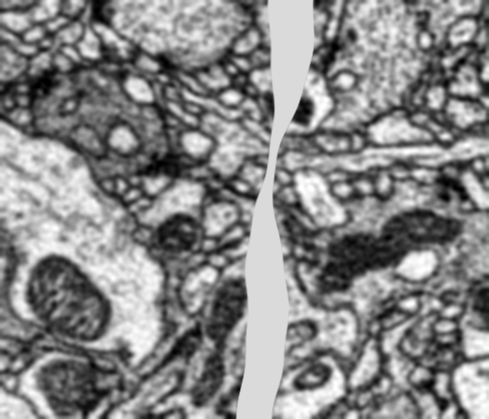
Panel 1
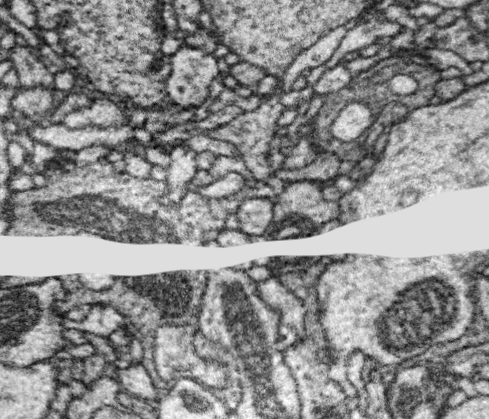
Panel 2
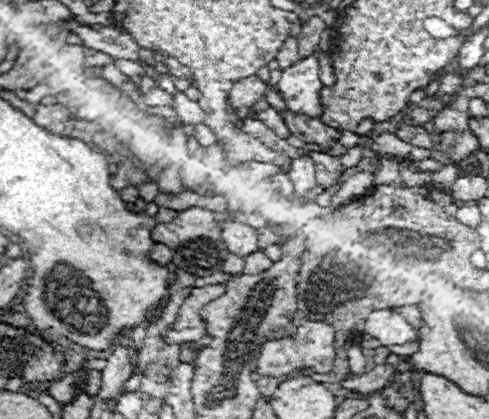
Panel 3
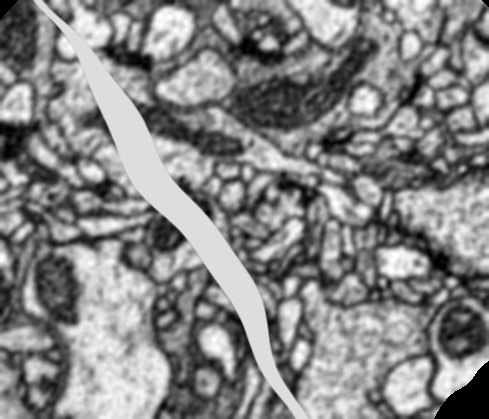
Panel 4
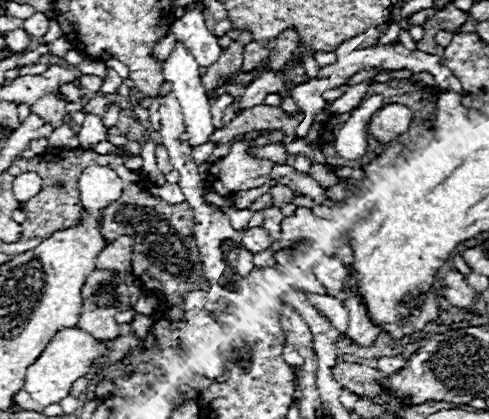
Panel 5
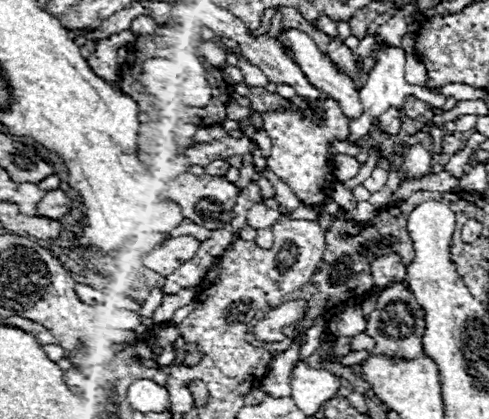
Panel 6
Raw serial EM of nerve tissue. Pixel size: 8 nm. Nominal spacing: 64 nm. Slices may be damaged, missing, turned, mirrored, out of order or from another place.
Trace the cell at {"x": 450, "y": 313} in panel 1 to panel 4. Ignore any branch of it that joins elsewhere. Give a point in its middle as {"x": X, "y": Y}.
{"x": 269, "y": 44}

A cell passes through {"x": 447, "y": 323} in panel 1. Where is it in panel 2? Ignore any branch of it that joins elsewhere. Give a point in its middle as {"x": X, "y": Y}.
{"x": 74, "y": 337}

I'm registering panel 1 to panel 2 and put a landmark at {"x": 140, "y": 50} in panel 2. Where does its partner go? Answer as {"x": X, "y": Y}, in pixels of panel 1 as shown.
{"x": 357, "y": 66}

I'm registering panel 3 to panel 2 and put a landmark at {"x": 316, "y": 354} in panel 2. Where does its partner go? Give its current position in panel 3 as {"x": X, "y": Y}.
{"x": 177, "y": 342}

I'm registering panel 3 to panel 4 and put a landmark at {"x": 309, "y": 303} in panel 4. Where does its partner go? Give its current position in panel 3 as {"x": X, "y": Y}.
{"x": 211, "y": 107}

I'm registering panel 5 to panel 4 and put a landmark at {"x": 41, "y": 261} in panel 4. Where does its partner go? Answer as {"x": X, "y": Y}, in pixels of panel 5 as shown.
{"x": 398, "y": 336}

